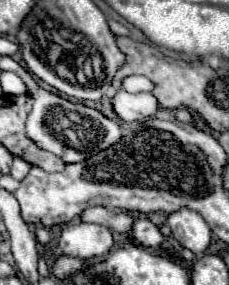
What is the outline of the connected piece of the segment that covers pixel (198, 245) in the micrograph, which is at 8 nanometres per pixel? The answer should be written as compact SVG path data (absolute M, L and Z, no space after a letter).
M182 208L168 216L168 224L172 228L172 236L194 254L206 252L206 248L210 246L212 230L198 212Z

